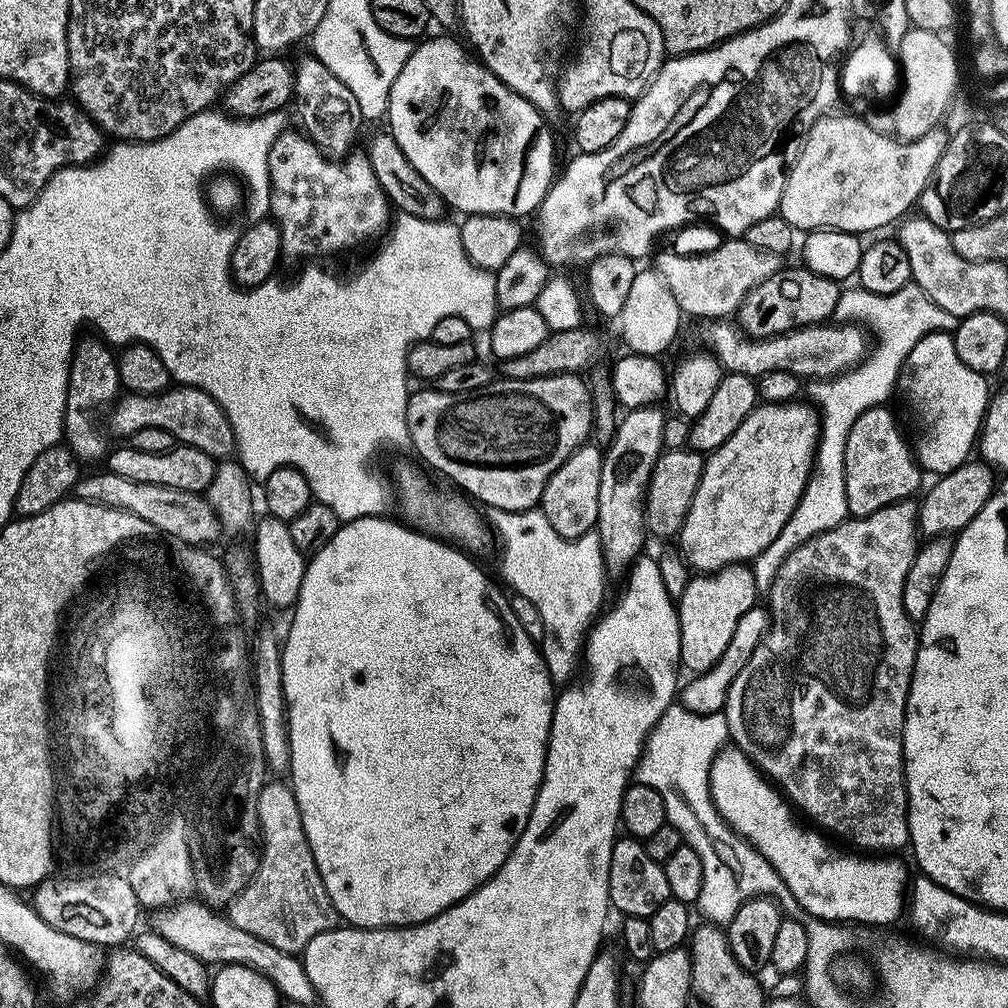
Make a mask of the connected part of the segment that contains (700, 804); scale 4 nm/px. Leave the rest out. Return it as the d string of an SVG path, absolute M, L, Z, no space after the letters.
M673 706L656 724L656 728L648 735L648 743L644 746L644 754L640 765L634 773L639 783L650 786L650 790L658 790L662 794L662 802L666 802L668 823L674 825L681 834L683 843L692 848L702 858L704 867L704 889L698 901L698 912L705 916L705 921L716 926L727 926L738 914L745 900L753 898L775 898L781 909L793 907L792 891L784 885L784 879L768 864L761 852L757 852L748 841L733 830L722 817L712 801L712 767L716 756L724 751L729 743L728 720L723 712L699 716L682 706Z

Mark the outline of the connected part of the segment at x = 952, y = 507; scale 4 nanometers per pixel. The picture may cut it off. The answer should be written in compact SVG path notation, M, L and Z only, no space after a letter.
M969 462L948 476L939 477L935 481L937 484L929 490L928 497L919 501L921 533L925 537L935 538L938 536L955 537L963 532L991 502L998 487L998 479L996 480L995 475L997 476L997 473L994 471L993 465Z

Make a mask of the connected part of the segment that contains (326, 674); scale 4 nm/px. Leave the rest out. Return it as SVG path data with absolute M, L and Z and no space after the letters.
M368 516L364 520L354 520L345 523L339 534L318 555L311 557L306 573L306 582L302 588L300 601L296 603L292 620L292 629L286 632L286 639L282 644L284 654L284 693L288 703L288 737L292 743L292 766L290 769L290 787L296 794L296 801L302 814L302 826L306 830L306 838L310 842L310 850L314 854L314 862L320 871L322 882L326 886L326 894L330 902L336 907L341 921L358 928L413 928L415 924L428 924L435 916L442 915L456 904L461 904L468 896L473 896L483 885L488 883L493 876L502 870L502 866L510 858L514 846L522 838L526 826L530 822L530 814L536 805L540 787L544 781L544 767L548 757L548 739L552 733L552 714L556 710L557 693L552 692L552 676L548 673L549 665L546 663L537 641L522 630L522 622L514 618L511 599L506 595L505 589L499 583L495 584L478 565L471 555L465 554L459 547L445 542L432 534L425 534L415 527L403 528L389 518Z

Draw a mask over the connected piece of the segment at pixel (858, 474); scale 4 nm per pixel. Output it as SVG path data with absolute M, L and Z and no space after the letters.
M881 406L871 408L850 430L850 438L846 442L846 502L849 513L859 518L878 514L878 510L886 510L895 504L901 504L904 500L913 499L920 488L920 483L926 479L925 473L917 460L913 445L904 437L896 416L891 412L891 407Z

